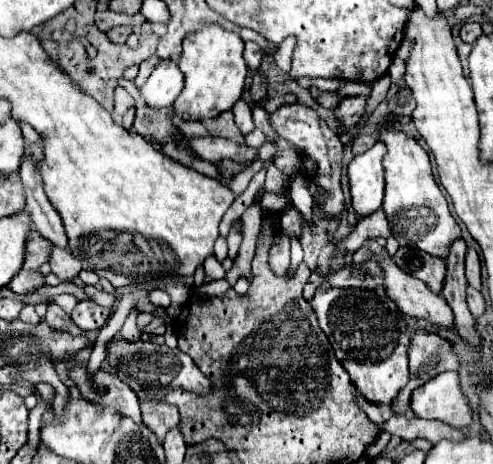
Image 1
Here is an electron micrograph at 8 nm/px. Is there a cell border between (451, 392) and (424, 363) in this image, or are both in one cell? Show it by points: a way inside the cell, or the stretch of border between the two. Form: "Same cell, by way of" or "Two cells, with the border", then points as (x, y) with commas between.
Two cells, with the border (410, 407), (412, 393), (419, 386), (426, 384), (437, 374), (459, 371)

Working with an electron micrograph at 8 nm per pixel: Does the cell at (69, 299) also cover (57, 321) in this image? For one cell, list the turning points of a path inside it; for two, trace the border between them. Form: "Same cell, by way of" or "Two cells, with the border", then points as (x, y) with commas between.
Two cells, with the border (52, 303), (58, 304), (67, 314), (70, 315)

